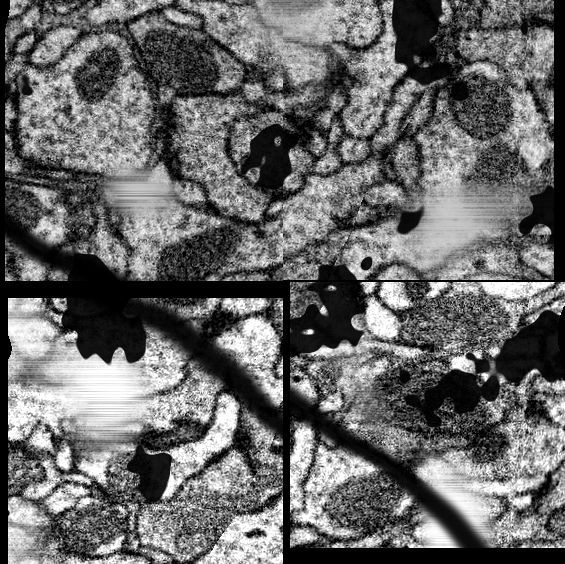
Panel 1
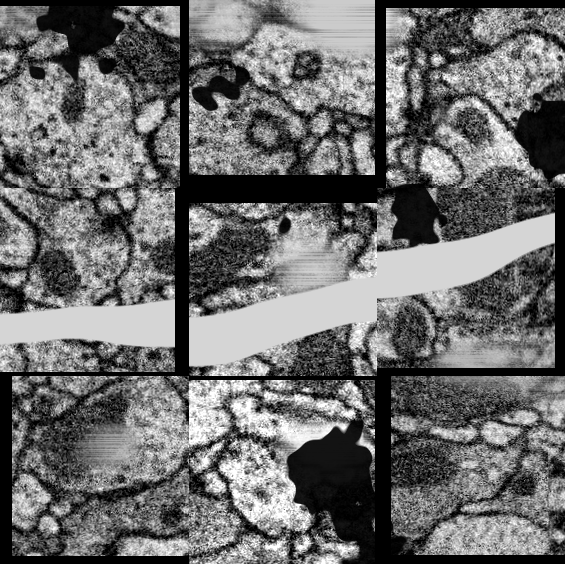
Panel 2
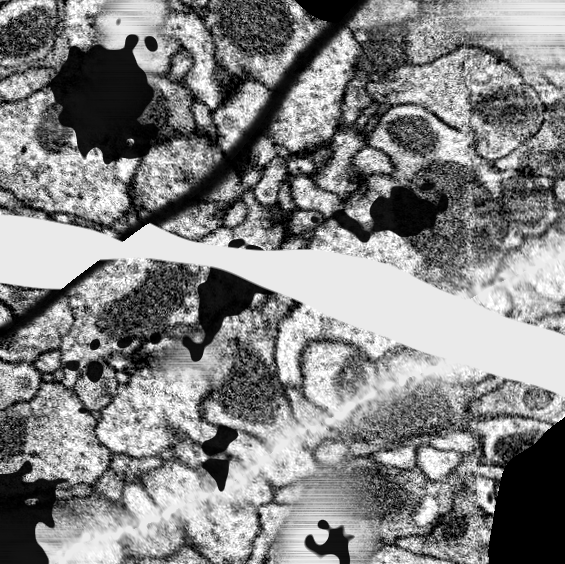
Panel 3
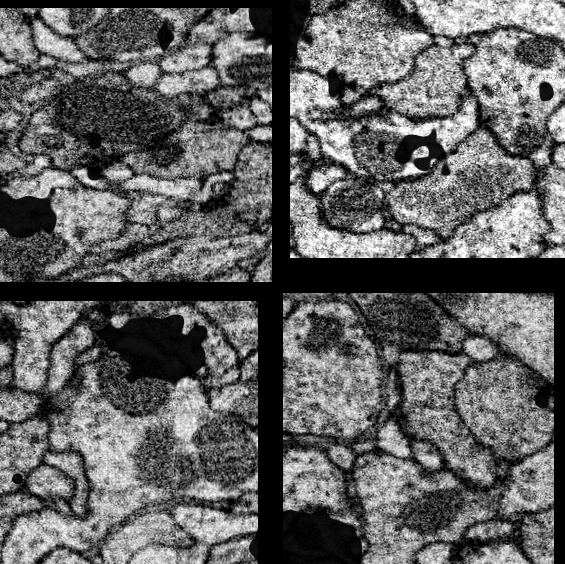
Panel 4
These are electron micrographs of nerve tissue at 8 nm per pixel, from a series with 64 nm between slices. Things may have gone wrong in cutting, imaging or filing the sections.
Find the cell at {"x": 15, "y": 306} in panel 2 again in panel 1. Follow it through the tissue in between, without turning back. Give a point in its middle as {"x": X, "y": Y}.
{"x": 33, "y": 268}

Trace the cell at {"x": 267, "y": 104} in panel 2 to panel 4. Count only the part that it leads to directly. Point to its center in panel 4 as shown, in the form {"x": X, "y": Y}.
{"x": 428, "y": 412}

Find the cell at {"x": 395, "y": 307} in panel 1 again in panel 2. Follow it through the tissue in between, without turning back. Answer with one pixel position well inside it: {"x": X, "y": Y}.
{"x": 396, "y": 328}

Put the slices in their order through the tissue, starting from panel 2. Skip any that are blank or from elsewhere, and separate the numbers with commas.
2, 3, 1, 4

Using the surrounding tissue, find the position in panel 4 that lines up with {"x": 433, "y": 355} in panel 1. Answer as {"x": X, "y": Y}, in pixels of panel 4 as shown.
{"x": 101, "y": 68}

